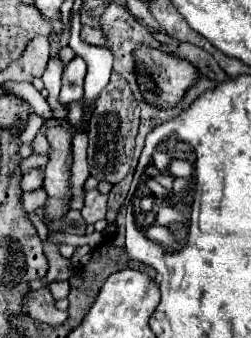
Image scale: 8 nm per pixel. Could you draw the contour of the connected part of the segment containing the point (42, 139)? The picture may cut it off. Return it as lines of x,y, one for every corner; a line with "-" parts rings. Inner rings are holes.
40,130
38,132
38,136
36,136
36,140
32,142
32,146
34,146
34,154
50,154
50,144
48,144
48,140
46,140
46,136
44,136
44,130

